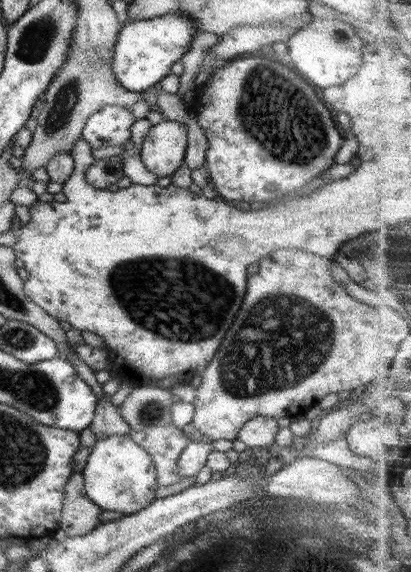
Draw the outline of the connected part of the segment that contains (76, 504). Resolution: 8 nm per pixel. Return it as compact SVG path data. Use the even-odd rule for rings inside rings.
M73 472L64 488L58 528L67 537L83 536L100 523L101 511L86 497L81 472Z

